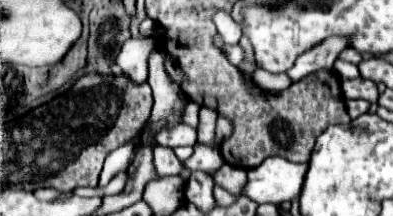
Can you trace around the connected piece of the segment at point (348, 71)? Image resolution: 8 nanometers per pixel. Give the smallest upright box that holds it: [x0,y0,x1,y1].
[333,60,359,80]

